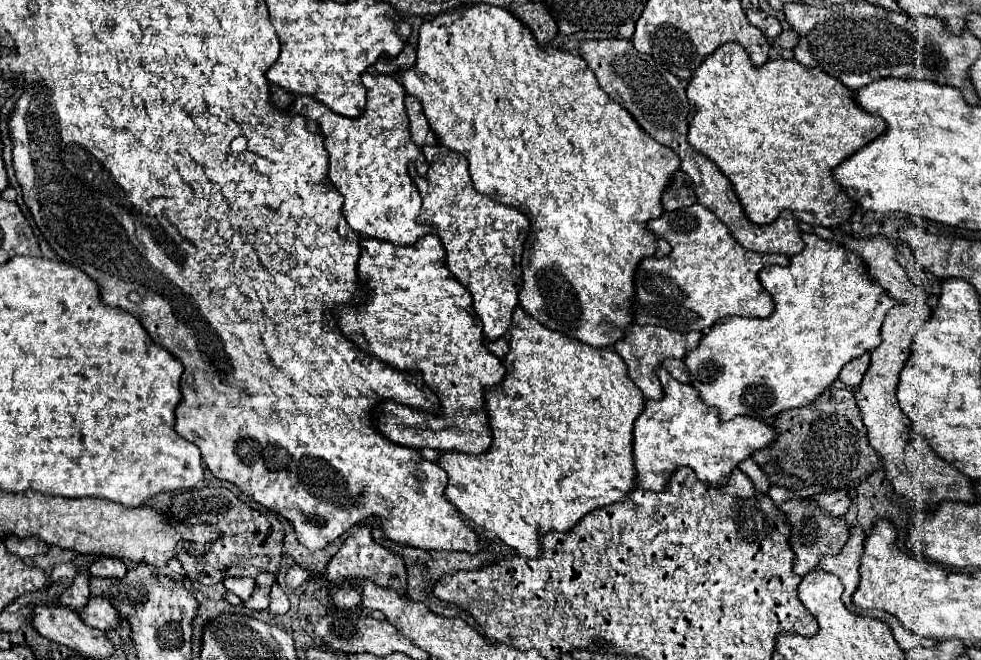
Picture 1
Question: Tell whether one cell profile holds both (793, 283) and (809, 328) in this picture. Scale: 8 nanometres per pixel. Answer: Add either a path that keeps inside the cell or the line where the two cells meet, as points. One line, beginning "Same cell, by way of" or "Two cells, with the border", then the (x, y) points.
Same cell, by way of (796, 298), (807, 318)

